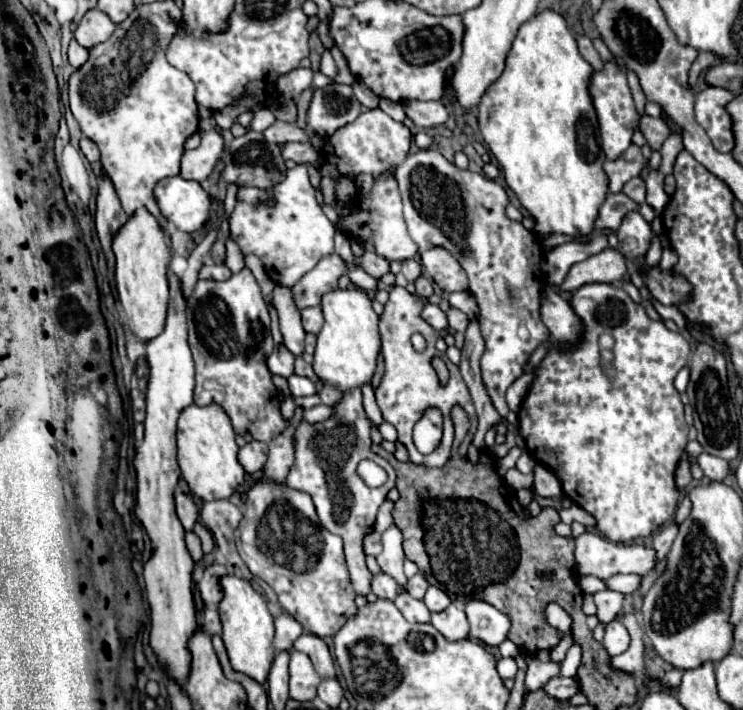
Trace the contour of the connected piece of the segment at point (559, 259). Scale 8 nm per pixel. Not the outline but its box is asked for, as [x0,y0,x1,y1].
[541,235,607,285]

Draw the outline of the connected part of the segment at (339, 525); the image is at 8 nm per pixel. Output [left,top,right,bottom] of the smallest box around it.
[285,389,395,595]

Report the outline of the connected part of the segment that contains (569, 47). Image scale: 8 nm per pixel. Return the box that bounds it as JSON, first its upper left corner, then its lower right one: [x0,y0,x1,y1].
[479,11,609,235]

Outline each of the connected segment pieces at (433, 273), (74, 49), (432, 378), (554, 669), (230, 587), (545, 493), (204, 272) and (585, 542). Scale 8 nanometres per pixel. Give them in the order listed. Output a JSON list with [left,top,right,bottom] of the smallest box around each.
[[421,247,467,293],[69,39,89,69],[375,285,477,467],[525,657,559,691],[219,575,273,683],[535,465,561,497],[199,265,231,281],[575,531,655,579]]

